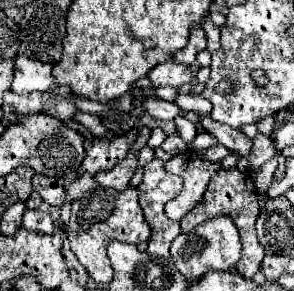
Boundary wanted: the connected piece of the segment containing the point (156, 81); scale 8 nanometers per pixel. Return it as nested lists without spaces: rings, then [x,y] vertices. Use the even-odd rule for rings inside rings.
[[[164,61],[160,65],[156,65],[150,73],[148,79],[152,81],[152,87],[180,87],[190,83],[192,79],[192,71],[188,65],[176,63],[176,61]]]

